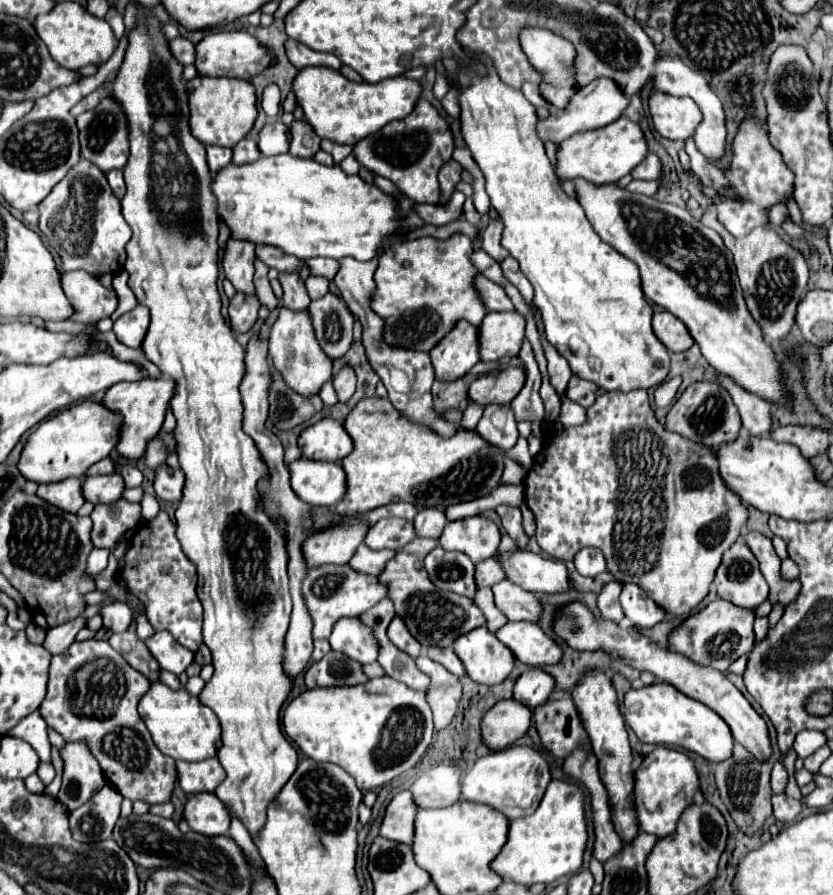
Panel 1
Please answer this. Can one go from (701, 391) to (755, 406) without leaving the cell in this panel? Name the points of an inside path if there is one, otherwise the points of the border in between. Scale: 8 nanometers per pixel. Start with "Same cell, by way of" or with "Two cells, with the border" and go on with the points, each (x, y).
Two cells, with the border (714, 380), (718, 386), (721, 386), (721, 389), (726, 390), (729, 397), (732, 397), (734, 404), (739, 410), (743, 432)

